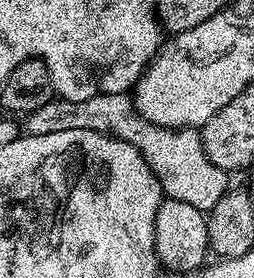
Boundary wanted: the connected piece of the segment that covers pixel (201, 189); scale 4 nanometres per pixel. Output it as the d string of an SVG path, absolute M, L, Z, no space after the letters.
M128 93L119 95L96 95L83 102L71 102L55 96L51 102L28 113L23 120L23 130L28 136L53 134L66 130L91 130L130 142L151 167L158 178L162 193L170 200L190 203L208 212L229 189L226 171L215 166L203 150L200 131L195 128L167 128L155 126L136 112Z

